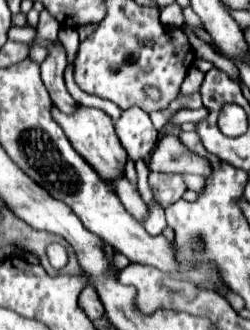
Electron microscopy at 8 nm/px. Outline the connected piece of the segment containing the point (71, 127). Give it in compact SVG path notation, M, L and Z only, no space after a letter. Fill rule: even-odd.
M80 105L74 113L66 115L66 113L60 113L58 107L52 107L52 117L64 129L64 133L70 139L72 147L98 171L98 175L102 175L102 179L112 183L114 175L122 175L124 163L126 163L126 151L120 145L120 139L114 131L112 119L104 111Z

